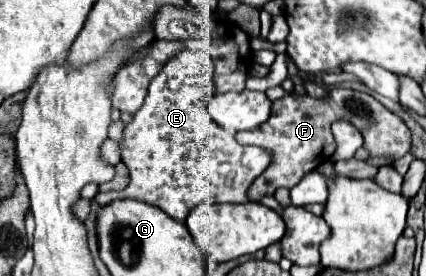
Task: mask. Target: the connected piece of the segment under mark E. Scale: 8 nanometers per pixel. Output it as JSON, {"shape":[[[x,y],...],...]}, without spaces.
{"shape":[[[183,50],[179,52],[179,56],[171,58],[149,84],[149,94],[143,102],[143,108],[125,126],[123,138],[119,142],[121,160],[127,164],[131,172],[131,186],[127,186],[121,192],[97,194],[95,196],[97,204],[107,206],[113,200],[131,198],[131,200],[157,206],[163,212],[167,212],[171,218],[183,222],[197,204],[205,200],[215,200],[217,196],[221,196],[221,202],[231,202],[231,204],[249,202],[247,190],[253,184],[253,180],[267,168],[271,156],[263,148],[241,146],[233,134],[225,132],[221,126],[215,124],[215,120],[209,116],[207,106],[205,106],[205,98],[213,96],[213,92],[215,92],[213,62],[207,54]]]}

